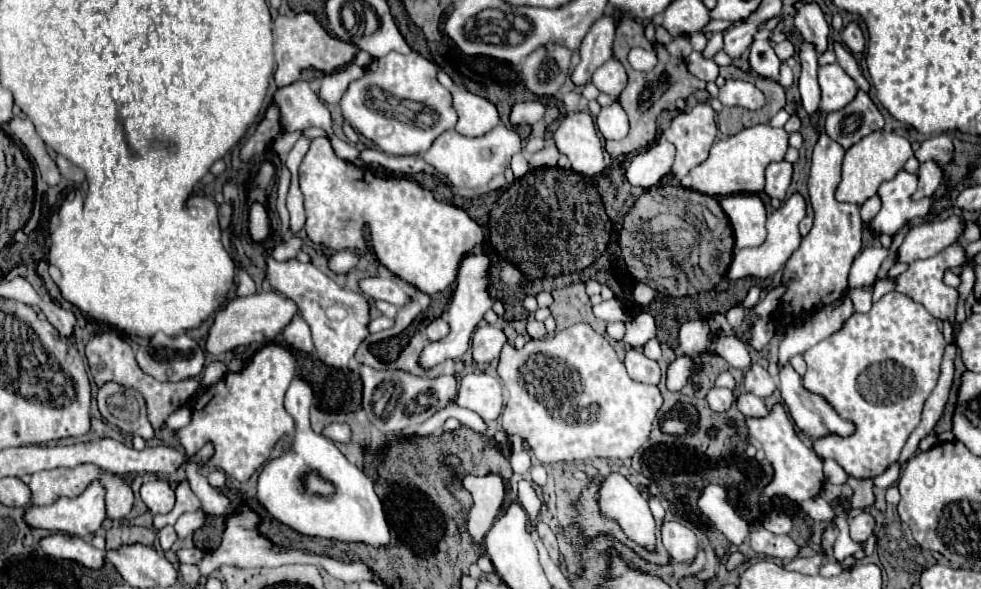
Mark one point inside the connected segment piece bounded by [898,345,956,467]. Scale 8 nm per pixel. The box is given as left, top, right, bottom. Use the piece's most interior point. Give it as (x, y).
(936, 403)

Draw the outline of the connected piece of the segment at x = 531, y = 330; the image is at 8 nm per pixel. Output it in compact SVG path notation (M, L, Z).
M528 319L528 327L526 327L526 331L528 331L528 335L532 337L532 339L544 339L548 333L546 333L546 327L544 327L544 323L540 323L540 321L536 321L536 319Z

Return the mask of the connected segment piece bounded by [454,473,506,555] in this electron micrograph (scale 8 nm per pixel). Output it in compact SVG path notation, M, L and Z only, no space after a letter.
M498 473L488 475L454 475L454 481L458 481L466 491L472 495L472 507L466 515L466 529L476 547L480 547L480 555L484 555L482 541L490 527L494 525L504 499L506 499L506 487L504 479Z

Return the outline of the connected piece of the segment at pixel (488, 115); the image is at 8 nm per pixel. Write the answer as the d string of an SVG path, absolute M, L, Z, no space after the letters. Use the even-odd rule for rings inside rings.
M466 89L452 93L452 105L458 113L456 131L464 137L480 137L500 123L496 107L488 99L472 95Z

